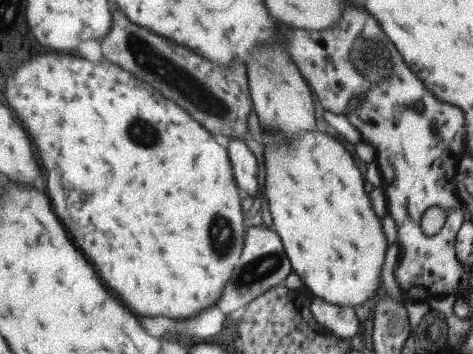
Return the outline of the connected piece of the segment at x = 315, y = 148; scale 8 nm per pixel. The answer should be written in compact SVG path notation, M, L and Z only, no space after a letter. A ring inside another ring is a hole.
M260 130L257 132L260 143L264 145L264 186L266 198L268 198L268 210L272 216L272 224L270 227L278 233L284 245L284 252L291 261L293 271L300 277L300 280L308 289L310 289L316 297L323 298L330 304L338 306L348 305L353 307L355 304L364 304L368 298L372 298L380 293L383 288L381 279L383 264L386 256L386 249L390 246L387 243L385 234L382 232L381 217L374 213L371 207L369 194L364 188L365 179L361 170L357 167L351 148L341 143L338 139L319 131L304 131L297 139L290 139L290 142L282 135L273 135L268 131Z

